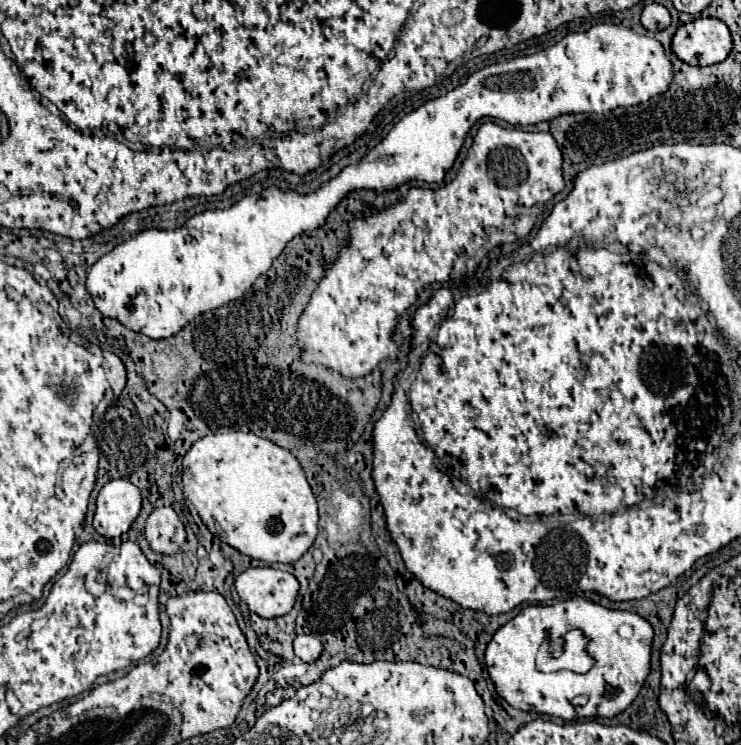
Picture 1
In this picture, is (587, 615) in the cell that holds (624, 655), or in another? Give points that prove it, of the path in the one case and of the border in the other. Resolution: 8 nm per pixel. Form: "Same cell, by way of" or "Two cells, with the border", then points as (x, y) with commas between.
Same cell, by way of (608, 637)

